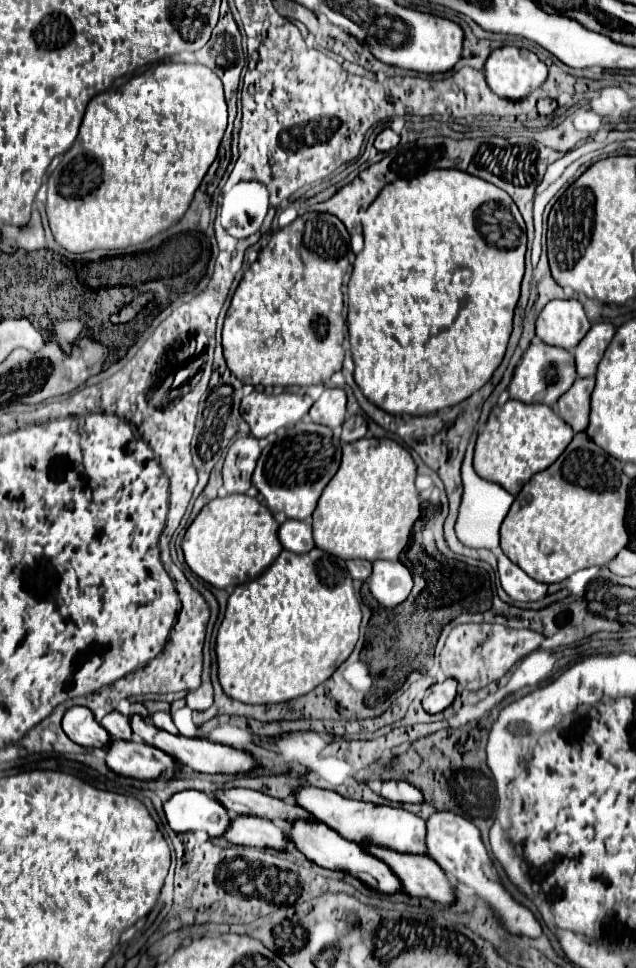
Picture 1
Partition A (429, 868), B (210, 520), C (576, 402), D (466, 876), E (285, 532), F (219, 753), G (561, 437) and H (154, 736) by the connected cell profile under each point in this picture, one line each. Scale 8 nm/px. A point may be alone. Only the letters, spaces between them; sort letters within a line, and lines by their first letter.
A
B
C
D
E
F H
G

